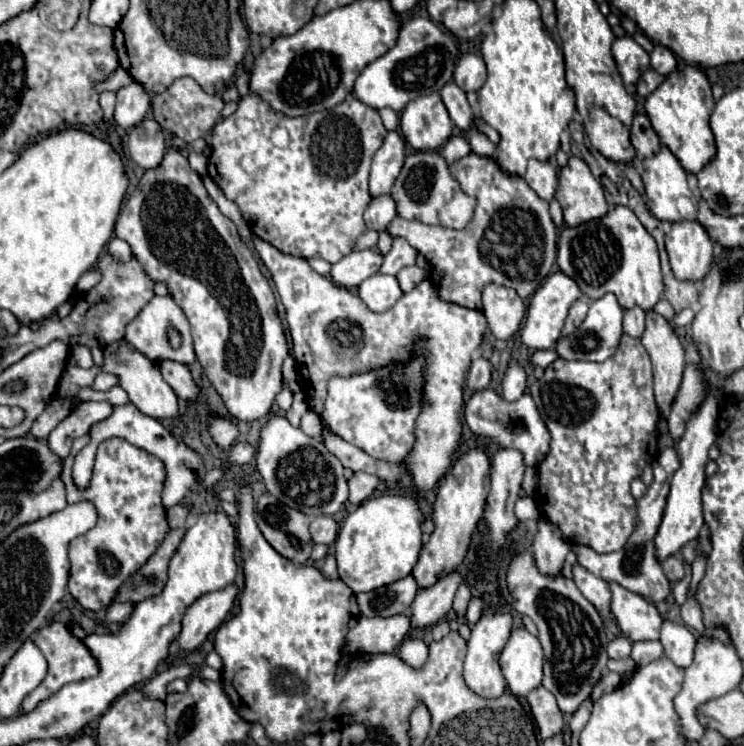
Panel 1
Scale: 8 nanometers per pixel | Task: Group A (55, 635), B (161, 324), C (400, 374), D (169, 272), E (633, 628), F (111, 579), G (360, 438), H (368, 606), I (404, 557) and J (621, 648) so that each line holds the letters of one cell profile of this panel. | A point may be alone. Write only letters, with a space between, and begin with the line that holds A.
A
B
C G
D
E
F
H
I
J

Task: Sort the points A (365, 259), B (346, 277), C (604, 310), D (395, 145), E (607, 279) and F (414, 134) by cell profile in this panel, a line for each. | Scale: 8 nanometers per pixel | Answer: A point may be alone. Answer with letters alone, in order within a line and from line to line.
A B
C
D
E
F

